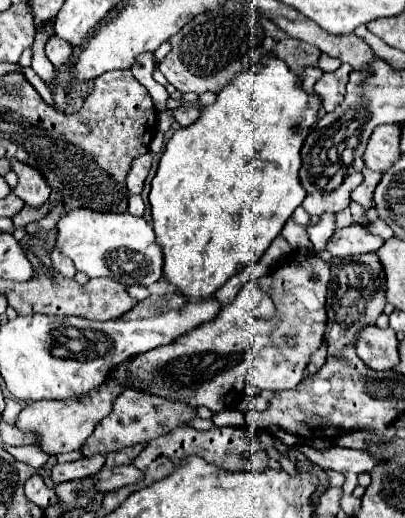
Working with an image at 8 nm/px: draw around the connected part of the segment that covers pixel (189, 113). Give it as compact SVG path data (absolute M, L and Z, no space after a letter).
M181 105L181 107L177 107L177 109L173 111L173 117L175 117L175 121L177 121L181 127L187 127L187 125L191 125L193 121L197 121L199 113L201 113L199 107Z

